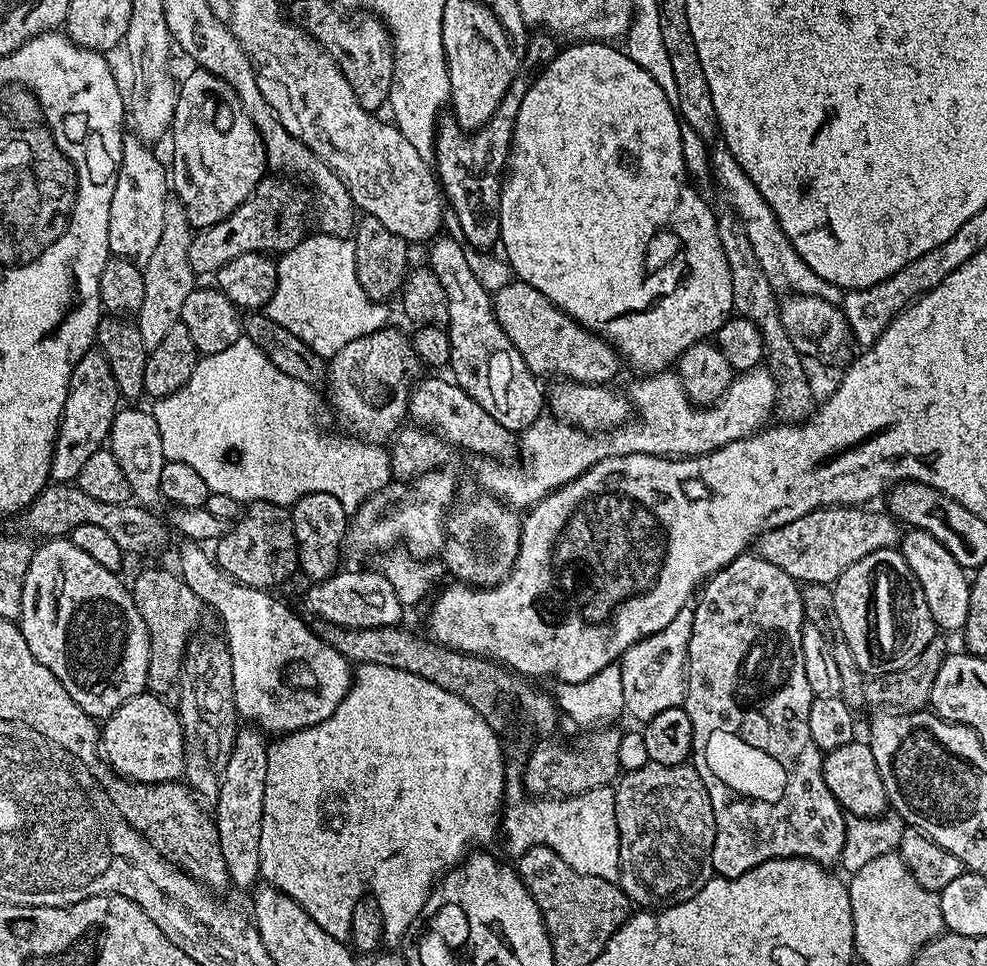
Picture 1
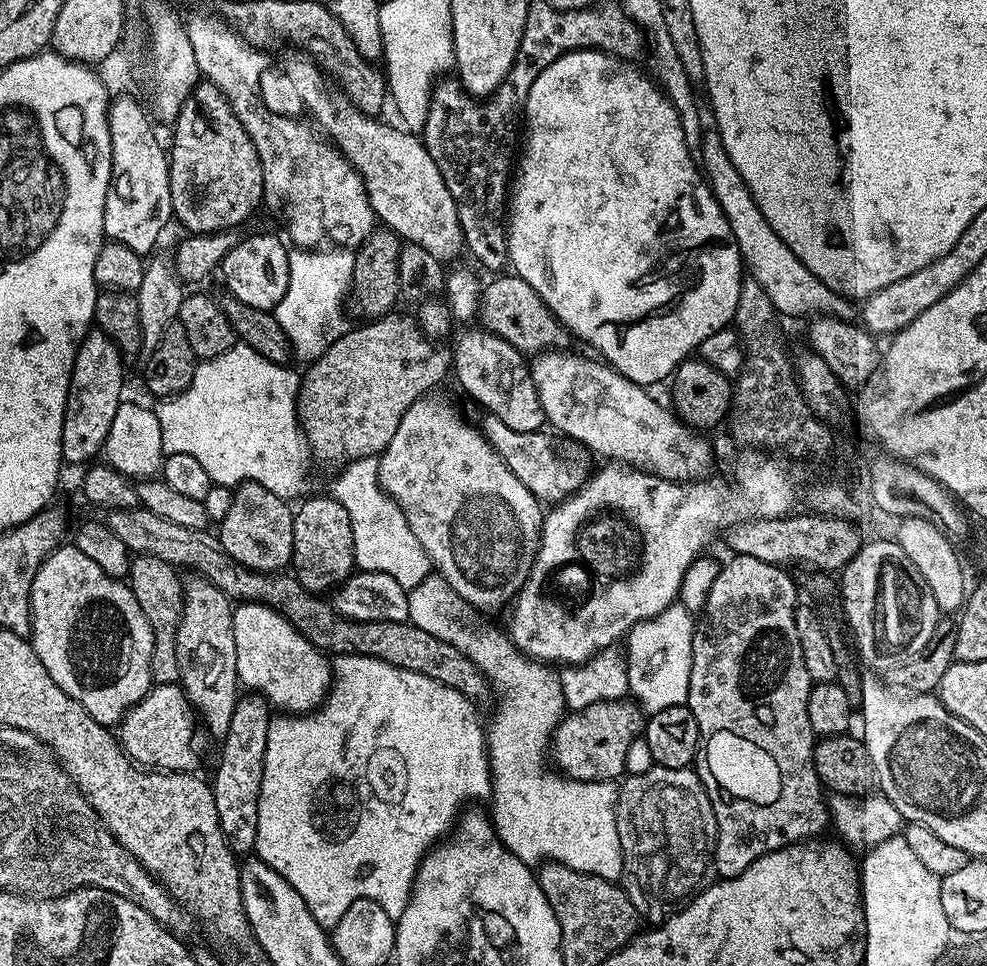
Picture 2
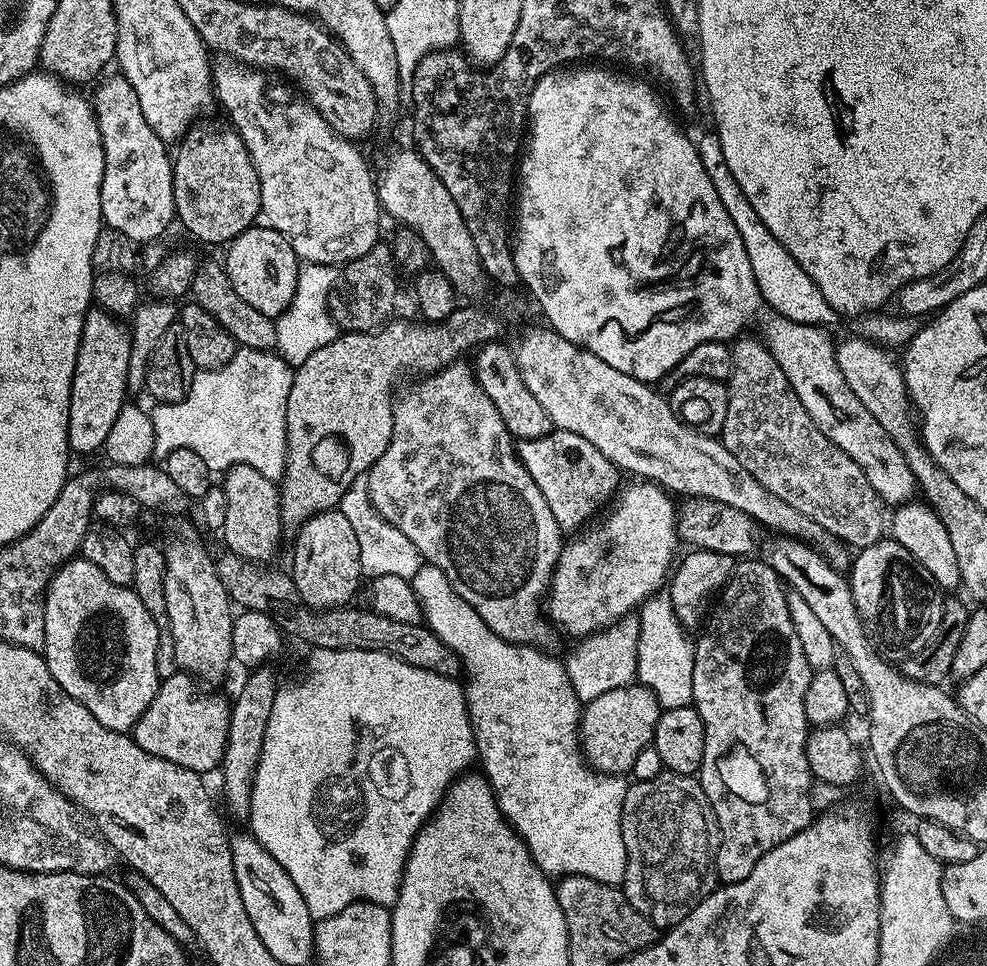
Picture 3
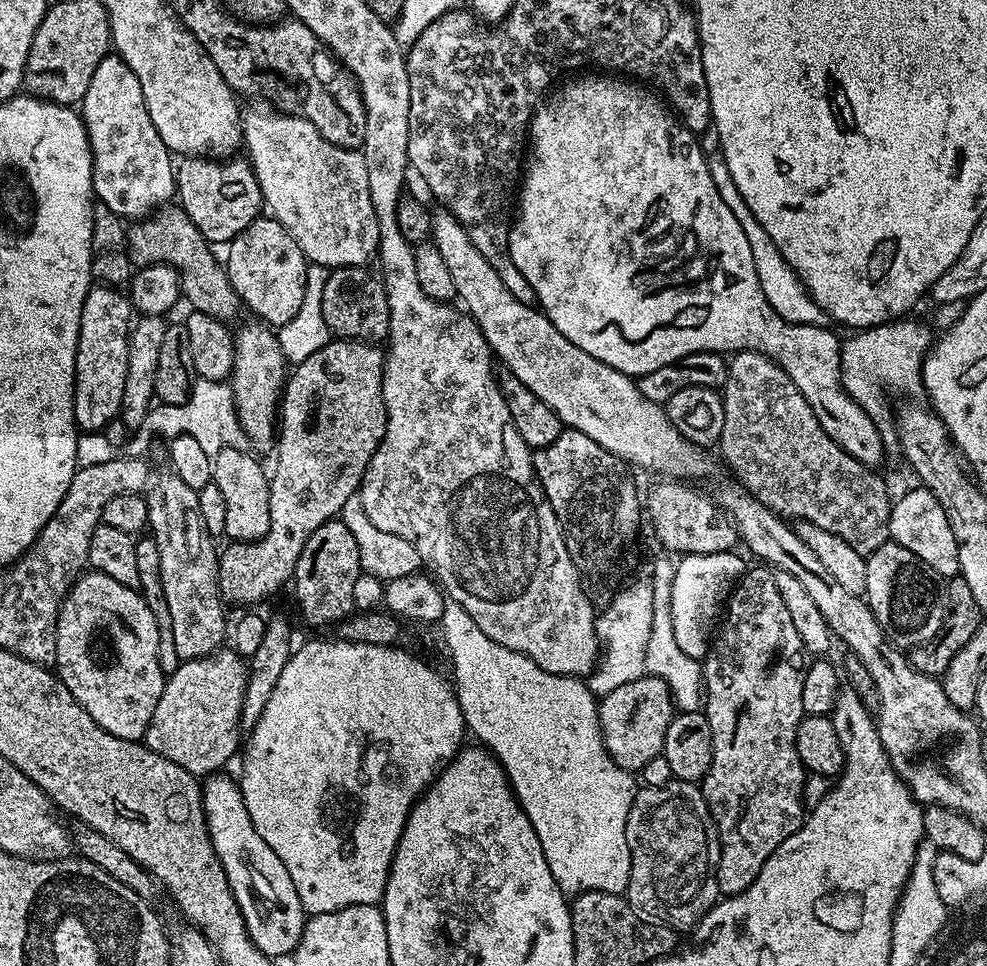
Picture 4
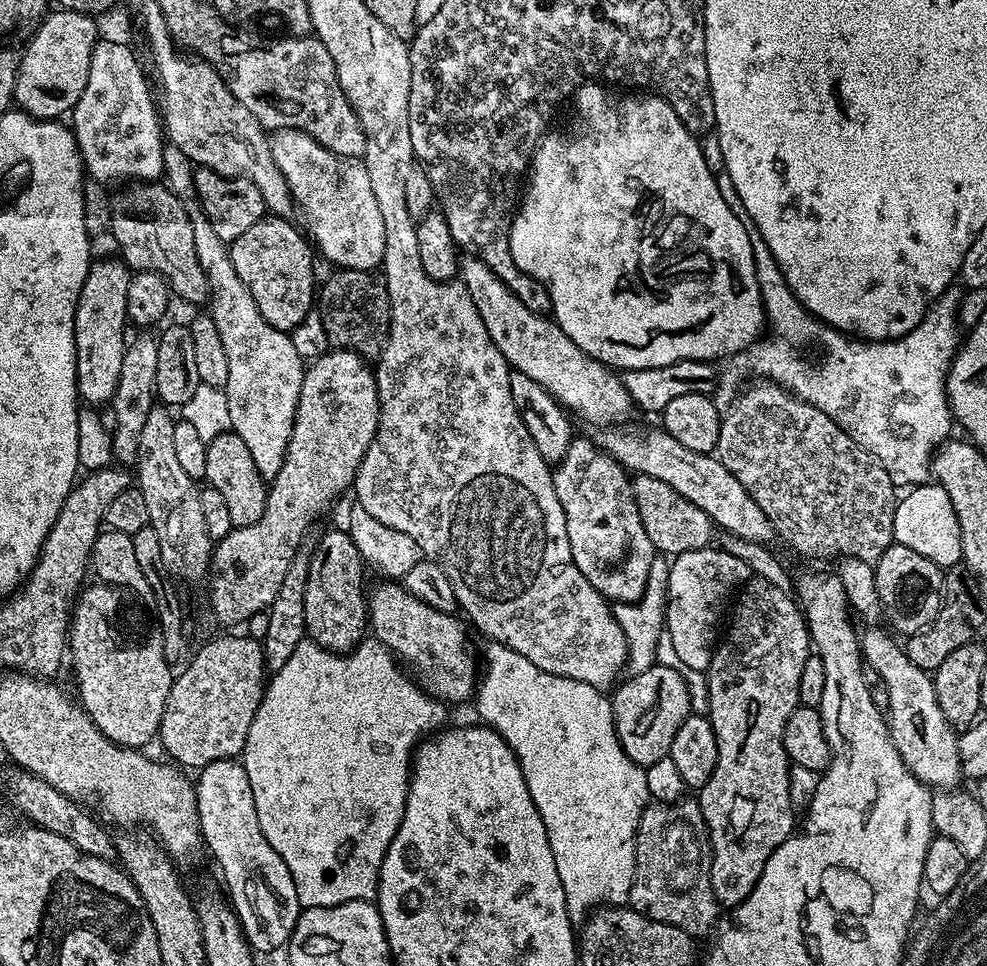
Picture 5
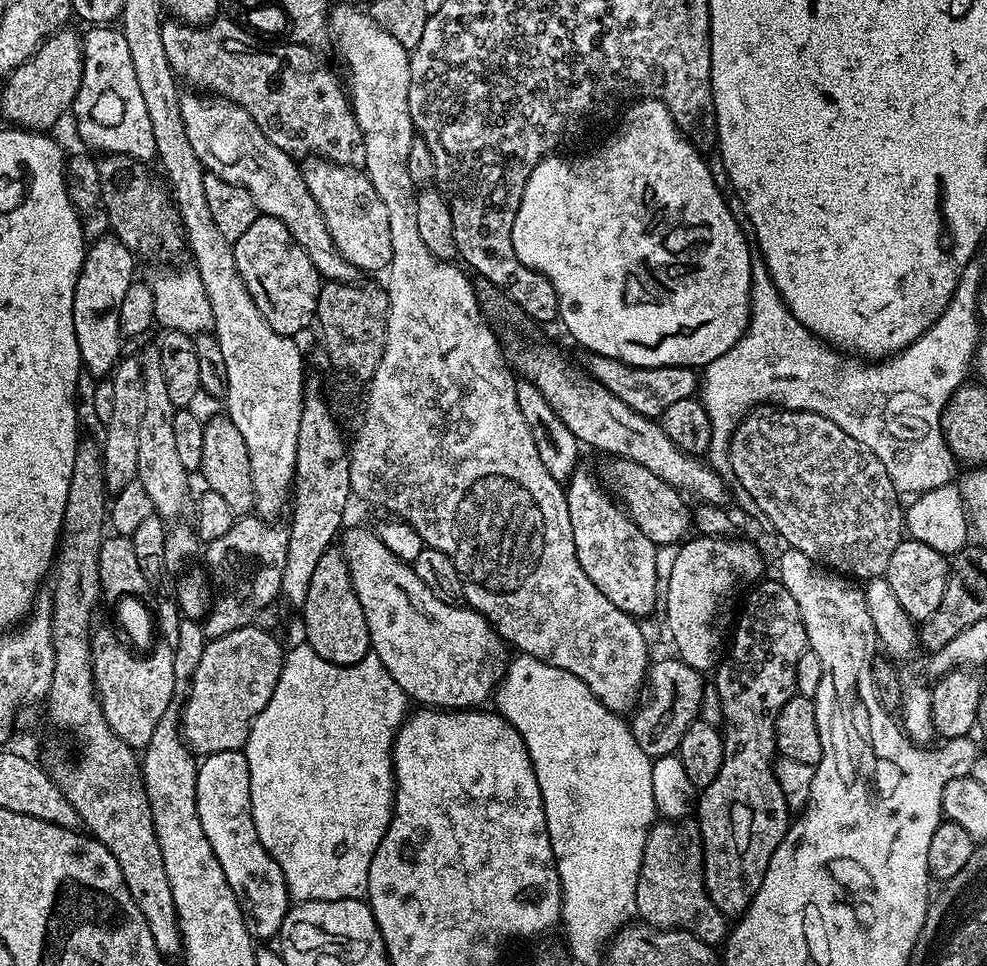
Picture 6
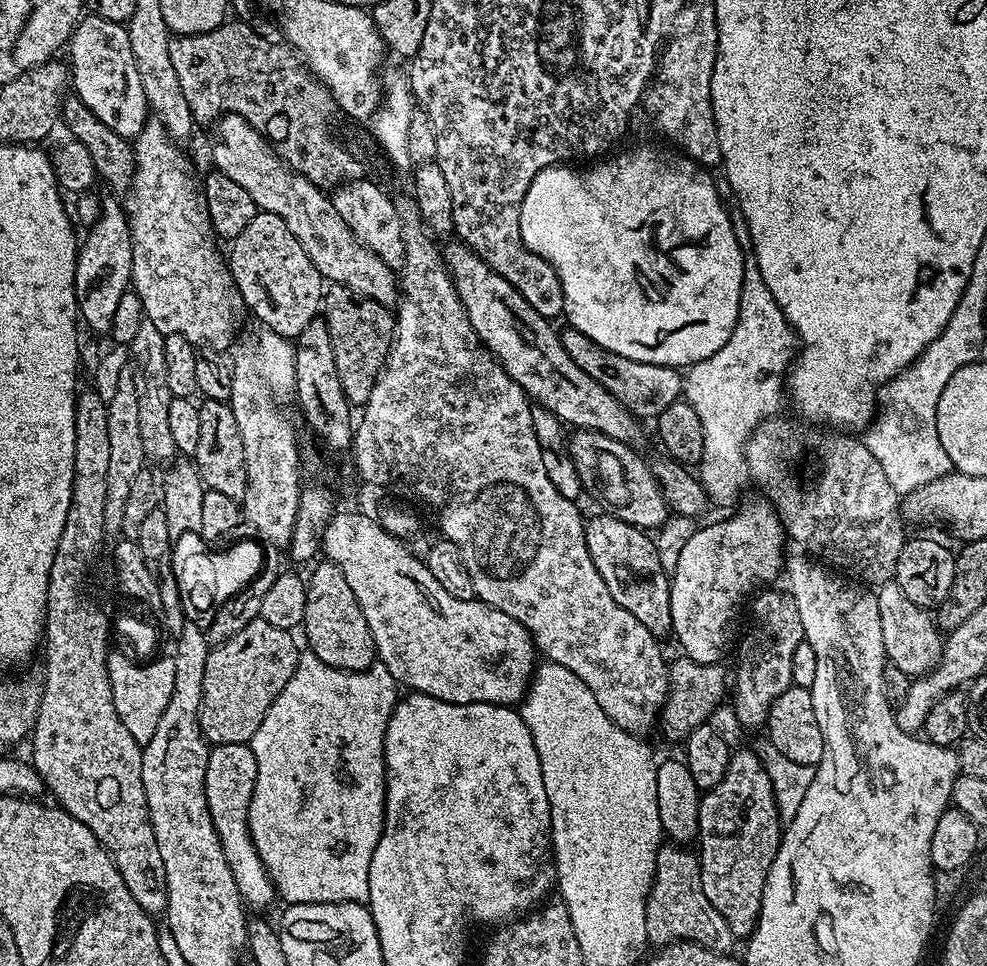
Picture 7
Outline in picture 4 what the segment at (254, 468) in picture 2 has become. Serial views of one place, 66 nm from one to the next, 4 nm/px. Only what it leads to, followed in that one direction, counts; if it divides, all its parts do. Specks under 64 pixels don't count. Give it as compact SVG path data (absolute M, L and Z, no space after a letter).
M197 379L192 385L192 393L185 404L161 404L149 408L144 419L143 431L153 432L156 436L171 438L190 434L190 438L202 445L202 450L210 457L216 456L224 448L239 448L246 437L240 429L240 419L236 417L236 404L232 400L231 383L219 380Z

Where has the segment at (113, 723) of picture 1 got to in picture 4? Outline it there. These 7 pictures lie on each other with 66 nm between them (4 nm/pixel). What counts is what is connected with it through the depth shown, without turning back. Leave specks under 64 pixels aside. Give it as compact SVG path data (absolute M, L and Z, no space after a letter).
M224 651L180 663L178 670L165 679L162 698L158 698L158 706L154 706L154 718L150 718L150 726L144 731L143 743L154 750L154 754L170 758L170 762L197 778L219 773L223 769L220 767L242 748L240 715L248 666L239 652Z

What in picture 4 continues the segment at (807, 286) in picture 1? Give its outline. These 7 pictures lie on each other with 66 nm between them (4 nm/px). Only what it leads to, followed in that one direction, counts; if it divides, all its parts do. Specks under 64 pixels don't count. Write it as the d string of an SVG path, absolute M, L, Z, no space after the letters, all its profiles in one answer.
M719 154L708 156L708 169L710 178L714 178L714 186L718 186L718 194L722 194L722 202L730 206L734 218L738 218L738 226L742 226L742 231L746 233L746 242L750 242L750 254L754 254L754 270L758 274L758 286L762 286L762 294L766 294L766 302L774 306L774 310L786 322L791 324L805 324L806 326L818 326L827 328L830 324L828 313L824 312L816 302L814 302L804 283L794 274L794 270L782 258L778 246L770 242L770 234L762 230L762 222L750 214L750 206L742 199L742 194L738 186L734 186L734 177L730 174L730 166L726 166L724 157Z

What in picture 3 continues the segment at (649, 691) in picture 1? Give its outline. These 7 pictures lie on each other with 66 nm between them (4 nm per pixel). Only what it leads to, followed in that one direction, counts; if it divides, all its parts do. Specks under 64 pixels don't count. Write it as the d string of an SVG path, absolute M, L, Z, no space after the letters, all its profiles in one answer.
M666 590L656 592L638 609L640 633L638 634L637 672L635 679L654 694L661 709L687 708L692 704L694 686L693 641L674 614L674 602Z

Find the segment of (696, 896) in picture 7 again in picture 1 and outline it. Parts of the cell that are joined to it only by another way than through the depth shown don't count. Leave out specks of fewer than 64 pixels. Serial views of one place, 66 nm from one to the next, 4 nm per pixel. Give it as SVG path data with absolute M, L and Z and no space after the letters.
M649 762L649 764L642 766L638 770L624 772L614 784L614 814L620 831L620 879L618 883L620 889L625 892L633 905L639 906L644 910L669 908L672 904L681 904L690 898L694 898L694 894L698 894L698 890L702 890L702 886L706 886L706 882L712 879L714 875L712 870L712 847L716 837L714 810L710 806L710 798L706 794L706 786L702 786L702 778L698 778L696 769L692 767L691 763L685 762L678 766L662 766L661 764Z

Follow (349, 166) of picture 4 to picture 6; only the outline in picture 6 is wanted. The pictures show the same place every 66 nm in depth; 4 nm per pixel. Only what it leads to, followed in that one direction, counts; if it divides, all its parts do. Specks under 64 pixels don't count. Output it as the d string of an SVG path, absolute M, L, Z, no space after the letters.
M319 158L305 159L302 171L310 194L314 194L314 202L326 218L326 226L330 230L332 241L336 243L336 249L363 273L383 273L392 260L390 217L367 172L331 164L329 160Z

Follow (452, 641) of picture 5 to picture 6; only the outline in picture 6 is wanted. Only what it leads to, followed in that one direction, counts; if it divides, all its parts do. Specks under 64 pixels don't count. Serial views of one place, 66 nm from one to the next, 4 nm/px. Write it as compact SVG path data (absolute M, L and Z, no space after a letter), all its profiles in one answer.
M352 528L343 533L342 551L350 576L354 582L354 594L362 602L362 614L366 614L366 626L372 639L371 651L386 666L390 678L402 686L402 690L417 705L441 710L472 710L484 699L491 697L504 676L510 659L509 645L492 626L492 621L481 612L460 604L447 604L418 578L407 560L399 560L380 541L375 531Z

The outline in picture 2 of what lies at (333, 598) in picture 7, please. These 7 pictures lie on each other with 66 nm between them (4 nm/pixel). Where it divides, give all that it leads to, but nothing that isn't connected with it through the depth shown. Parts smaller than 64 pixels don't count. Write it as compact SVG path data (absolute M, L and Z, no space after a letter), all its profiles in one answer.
M330 494L324 496L312 496L304 500L295 509L292 525L294 526L294 550L292 551L291 571L294 573L298 583L308 592L317 594L327 593L344 583L352 575L356 568L354 558L354 530L350 522L350 514L346 514L346 506L334 499Z

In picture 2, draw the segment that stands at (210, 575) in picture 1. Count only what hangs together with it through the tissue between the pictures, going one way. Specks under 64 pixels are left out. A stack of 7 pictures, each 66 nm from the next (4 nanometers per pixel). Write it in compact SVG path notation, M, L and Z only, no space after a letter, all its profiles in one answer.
M240 602L232 609L234 650L238 650L238 678L249 693L259 694L284 714L316 711L332 686L329 657L315 648L282 614L259 602Z

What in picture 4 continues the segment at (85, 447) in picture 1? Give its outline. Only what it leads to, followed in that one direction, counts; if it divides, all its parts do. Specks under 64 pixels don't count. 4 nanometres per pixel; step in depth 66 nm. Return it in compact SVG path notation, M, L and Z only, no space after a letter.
M107 286L88 289L78 326L74 386L74 418L81 433L107 429L108 423L120 415L122 390L126 387L128 334L133 323L132 301L123 291Z

